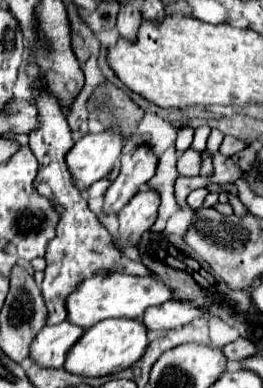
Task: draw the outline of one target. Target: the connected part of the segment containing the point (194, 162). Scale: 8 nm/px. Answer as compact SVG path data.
M187 149L183 152L177 161L177 169L180 176L197 176L200 174L202 157L200 152Z

